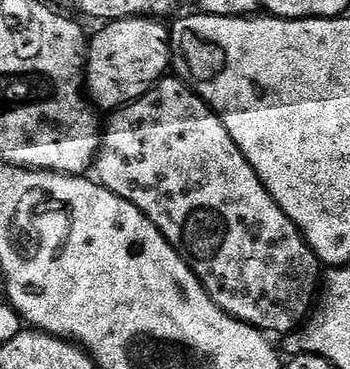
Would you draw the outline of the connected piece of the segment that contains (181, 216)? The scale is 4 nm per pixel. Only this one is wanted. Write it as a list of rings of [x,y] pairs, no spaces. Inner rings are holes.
[[[163,77],[148,93],[118,108],[107,119],[92,168],[97,182],[149,217],[196,273],[212,301],[232,318],[263,333],[275,331],[279,337],[297,331],[315,306],[320,264],[298,226],[264,189],[228,129],[224,129],[222,118],[187,83],[177,77]]]

